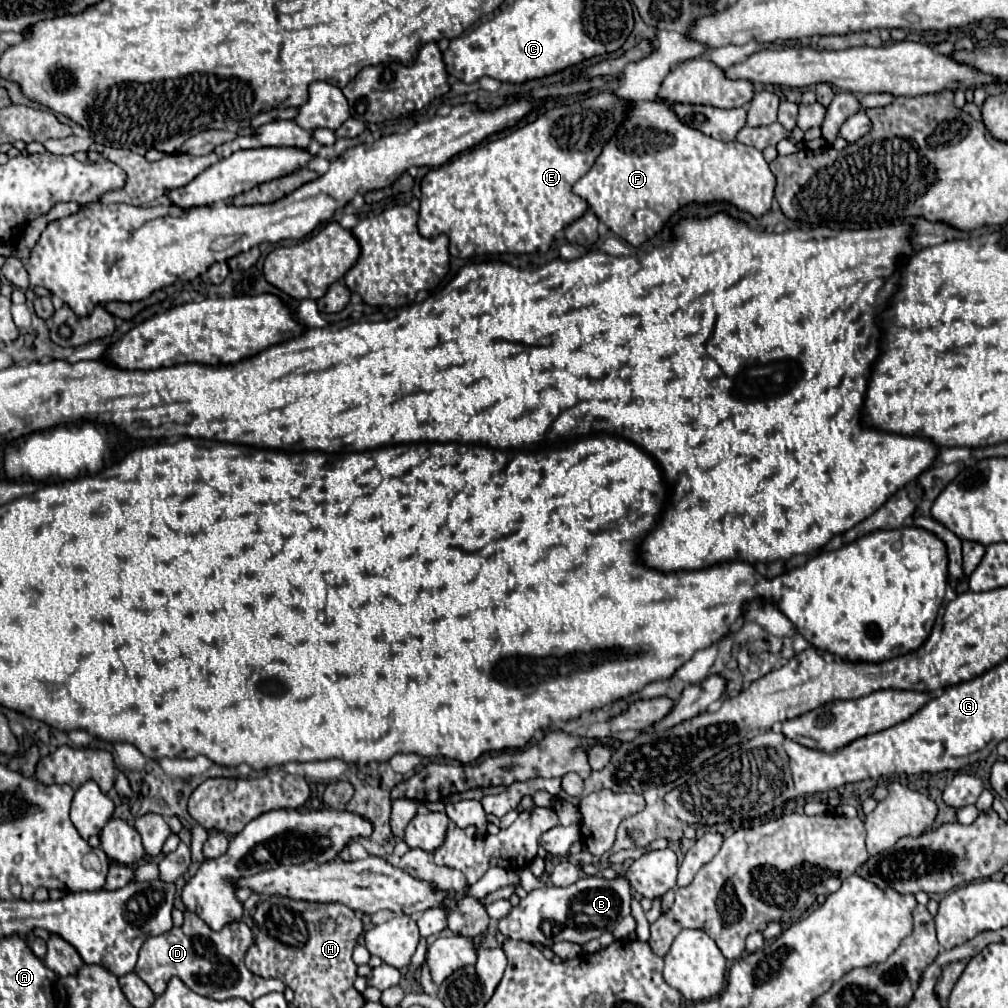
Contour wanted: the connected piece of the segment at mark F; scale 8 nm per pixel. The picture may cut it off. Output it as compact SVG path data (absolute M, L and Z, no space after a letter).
M634 101L626 123L572 189L588 201L612 233L640 247L688 203L724 201L752 217L762 217L770 211L774 187L776 177L768 169L762 151L738 141L722 143L690 129L662 101Z

